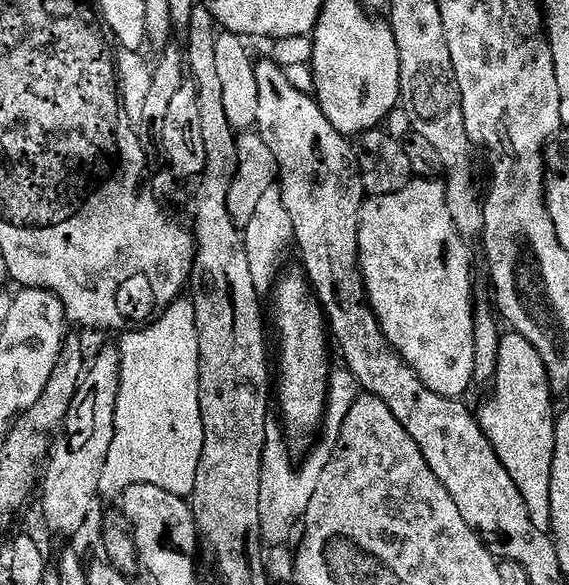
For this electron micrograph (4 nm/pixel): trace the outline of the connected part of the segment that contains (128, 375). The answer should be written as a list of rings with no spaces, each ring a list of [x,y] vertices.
[[[180,300],[167,307],[162,314],[154,320],[146,323],[142,328],[132,329],[124,333],[121,340],[118,339],[119,363],[121,364],[121,376],[119,377],[119,391],[117,392],[117,412],[115,413],[115,431],[113,432],[113,444],[109,444],[109,460],[105,460],[105,472],[101,472],[101,484],[99,493],[105,499],[122,495],[123,491],[129,489],[133,484],[153,484],[153,488],[165,488],[165,492],[173,492],[173,496],[178,498],[190,499],[193,492],[193,480],[197,480],[197,464],[201,464],[201,448],[203,447],[203,425],[201,424],[201,404],[199,403],[199,337],[197,336],[197,320],[195,319],[195,309],[189,300]]]

